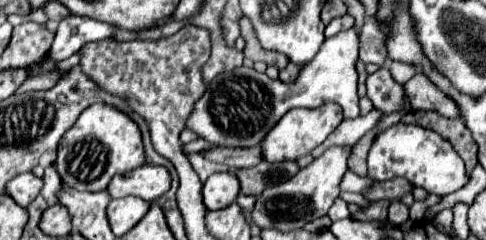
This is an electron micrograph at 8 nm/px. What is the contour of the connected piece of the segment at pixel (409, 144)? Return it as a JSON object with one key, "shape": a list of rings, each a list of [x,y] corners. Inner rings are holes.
{"shape":[[[403,122],[375,136],[369,150],[367,166],[369,166],[369,176],[373,180],[383,182],[383,180],[401,176],[415,186],[425,188],[429,194],[439,194],[439,196],[447,196],[463,188],[469,180],[463,160],[457,156],[457,152],[453,152],[453,146],[441,134],[429,128],[403,124]]]}

